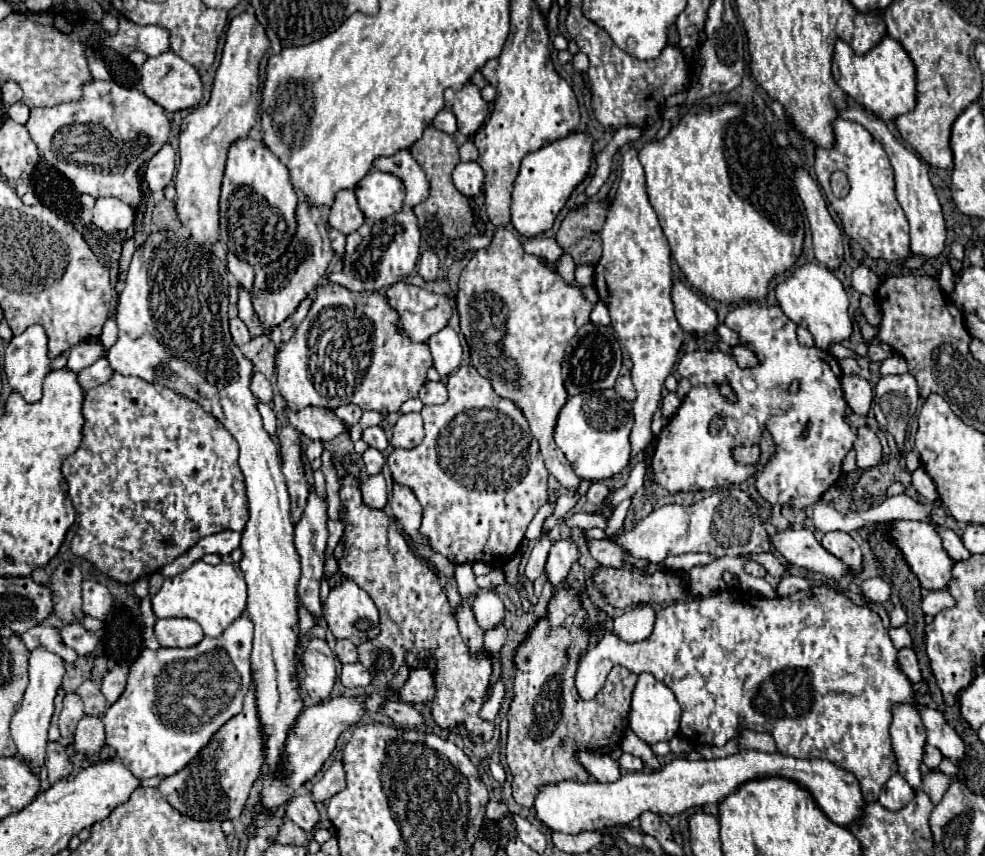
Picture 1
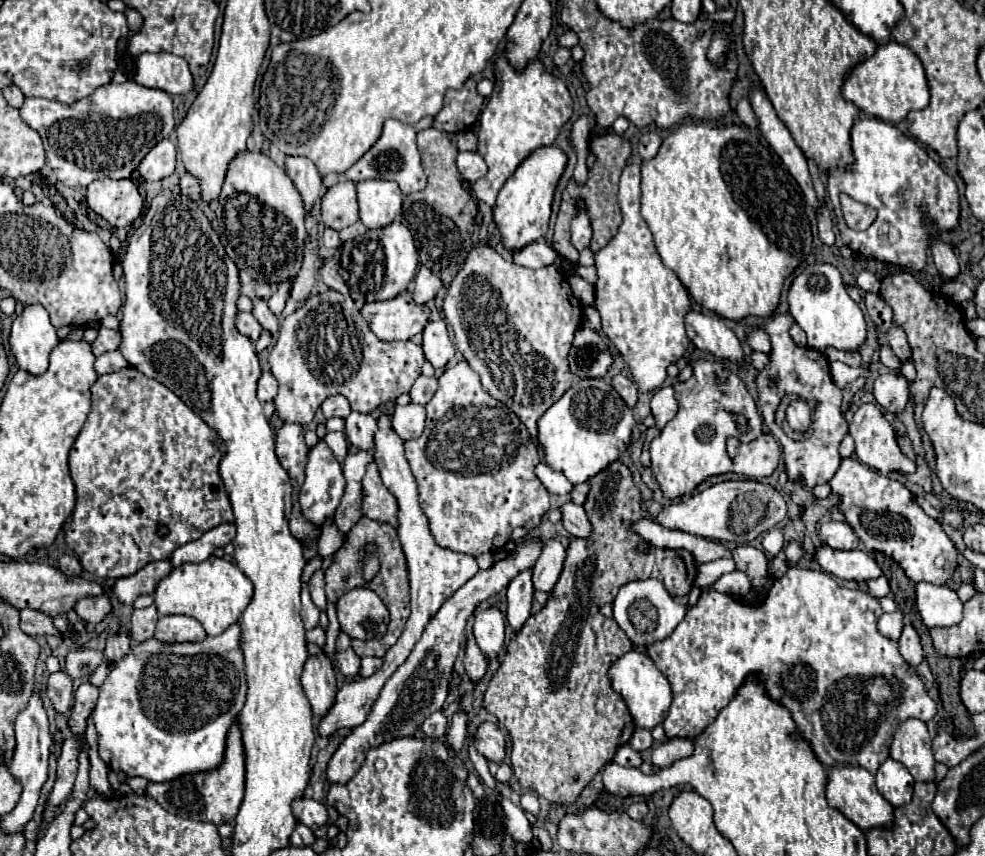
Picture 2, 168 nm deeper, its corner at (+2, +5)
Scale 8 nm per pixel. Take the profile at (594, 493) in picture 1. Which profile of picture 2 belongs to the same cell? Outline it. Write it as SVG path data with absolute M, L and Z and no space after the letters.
M578 483L574 485L572 489L572 503L578 503L578 505L584 505L586 503L586 495L590 493L590 485L588 483Z

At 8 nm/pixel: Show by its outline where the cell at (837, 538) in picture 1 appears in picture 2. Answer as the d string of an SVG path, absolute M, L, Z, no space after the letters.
M828 521L822 523L820 527L820 539L830 545L832 549L854 549L858 537L854 535L852 527L848 523L840 523L840 521Z

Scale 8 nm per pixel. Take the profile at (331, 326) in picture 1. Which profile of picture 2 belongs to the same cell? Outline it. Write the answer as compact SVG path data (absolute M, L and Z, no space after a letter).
M332 289L322 291L314 297L308 297L300 309L284 319L278 341L270 349L268 363L272 375L278 381L278 395L274 397L276 413L284 423L298 423L306 427L314 419L314 413L322 405L322 401L330 395L340 393L350 401L352 411L372 413L394 401L398 395L408 393L412 383L418 379L424 361L426 359L422 345L416 345L412 341L380 341L370 331L366 319L362 319L360 307L354 303L354 299L350 299L348 295L344 297L342 293Z

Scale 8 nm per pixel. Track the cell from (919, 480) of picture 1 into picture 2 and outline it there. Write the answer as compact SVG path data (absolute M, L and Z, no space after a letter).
M860 405L860 409L854 413L854 419L850 423L850 435L856 441L856 455L858 461L868 465L870 469L878 471L878 473L890 473L890 471L902 471L905 474L913 474L916 472L917 466L915 461L910 461L908 457L902 455L898 443L896 443L896 435L892 425L884 419L884 415L880 413L880 409L876 405Z

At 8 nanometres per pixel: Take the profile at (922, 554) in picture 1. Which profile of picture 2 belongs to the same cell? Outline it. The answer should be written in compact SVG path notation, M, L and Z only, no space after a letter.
M852 457L842 459L836 475L828 483L832 491L840 495L842 513L868 549L882 551L898 561L914 583L926 581L932 585L944 585L952 577L958 565L958 551L942 531L940 523L916 505L910 489L894 479L878 475Z

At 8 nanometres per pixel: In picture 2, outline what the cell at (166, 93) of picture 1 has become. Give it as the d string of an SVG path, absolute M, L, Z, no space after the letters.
M142 53L135 61L134 81L138 85L166 91L168 95L186 95L194 79L186 59L172 53Z

